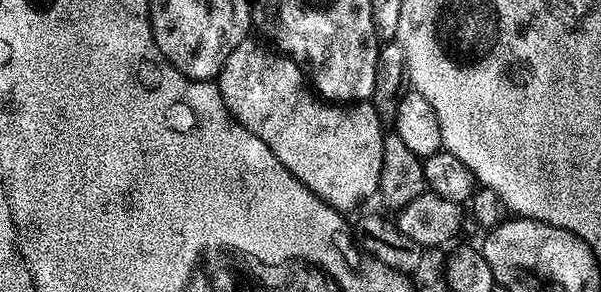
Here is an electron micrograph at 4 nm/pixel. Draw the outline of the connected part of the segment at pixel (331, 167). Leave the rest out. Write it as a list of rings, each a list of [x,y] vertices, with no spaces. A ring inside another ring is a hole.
[[[250,39],[239,43],[239,47],[231,51],[227,63],[223,63],[220,77],[216,78],[230,115],[251,131],[251,135],[259,135],[259,139],[267,143],[270,153],[275,155],[278,166],[288,176],[299,179],[299,183],[316,195],[317,200],[325,202],[328,208],[341,211],[363,204],[369,196],[377,193],[383,167],[386,130],[375,107],[371,103],[326,103],[318,99],[297,62],[264,44],[256,45],[255,41]]]

